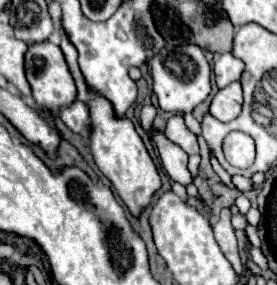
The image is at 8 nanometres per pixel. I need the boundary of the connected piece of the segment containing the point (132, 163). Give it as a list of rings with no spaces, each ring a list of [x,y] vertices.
[[[59,28],[59,34],[61,34],[61,50],[65,54],[65,60],[69,64],[69,70],[71,70],[71,76],[77,84],[77,92],[79,92],[79,100],[89,108],[91,112],[91,122],[93,122],[93,134],[91,134],[91,152],[93,152],[93,158],[95,158],[95,164],[99,166],[99,170],[111,180],[113,188],[117,190],[117,194],[121,196],[121,200],[127,204],[127,208],[131,210],[131,214],[139,214],[153,198],[153,194],[161,188],[161,178],[157,174],[157,168],[141,140],[141,136],[137,134],[135,126],[131,120],[127,118],[119,118],[115,116],[115,110],[111,106],[111,102],[101,96],[101,94],[95,94],[93,90],[89,90],[89,86],[85,84],[85,78],[79,70],[79,64],[77,64],[77,50],[75,46],[69,42],[69,36],[67,32]]]

